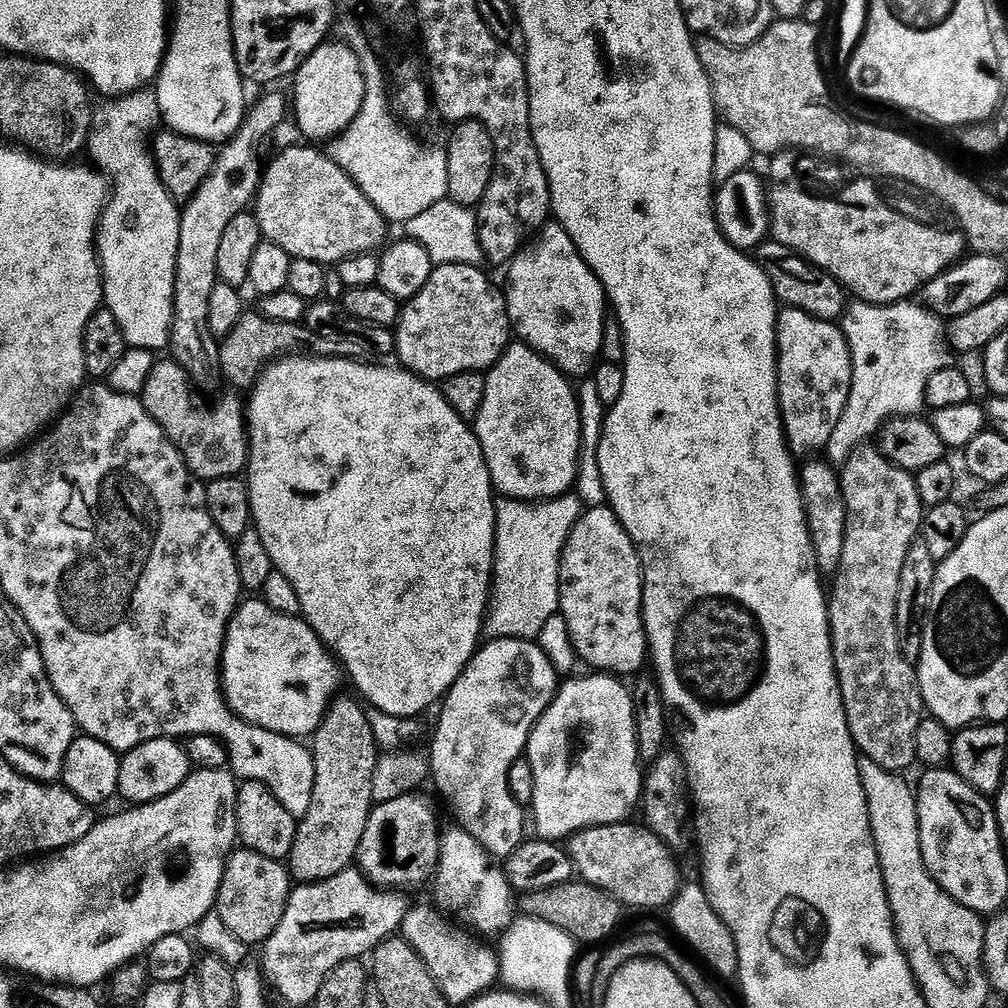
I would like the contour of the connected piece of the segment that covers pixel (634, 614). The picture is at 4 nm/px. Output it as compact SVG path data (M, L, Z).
M611 506L603 508L590 508L581 515L580 521L572 528L570 538L564 547L564 557L560 559L560 611L569 626L569 634L572 636L572 644L577 657L588 664L593 664L593 669L603 670L608 674L624 674L620 672L632 672L636 674L645 667L644 658L649 655L648 638L644 631L644 569L640 559L639 551L632 540L626 534L622 522L616 517L616 511Z

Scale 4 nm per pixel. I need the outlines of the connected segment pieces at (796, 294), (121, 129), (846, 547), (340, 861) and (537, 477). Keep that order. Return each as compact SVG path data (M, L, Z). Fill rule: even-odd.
M775 242L759 244L754 250L754 259L766 274L768 281L772 283L774 294L781 305L797 308L819 320L836 322L843 317L846 307L846 299L844 300L846 289L830 273L815 268L804 257L797 256L786 246Z
M141 90L105 104L108 104L105 108L95 109L90 137L90 152L92 148L92 156L97 160L95 163L114 181L98 229L98 255L104 273L103 303L107 311L118 318L118 326L122 326L122 334L126 334L129 348L148 348L151 352L159 353L160 348L169 347L172 338L172 319L176 314L176 259L182 215L177 201L160 180L149 143L147 146L144 142L144 131L155 120L161 119L160 104L152 90Z
M868 447L857 448L839 473L848 513L840 567L834 576L836 589L830 592L828 624L832 627L832 656L836 660L836 677L852 740L867 759L878 762L878 766L886 770L904 774L908 767L916 764L914 738L918 726L926 719L926 709L917 669L913 661L902 654L896 637L896 607L902 562L906 562L910 546L921 535L926 505L920 500L917 477L889 462L875 447Z
M333 699L324 713L324 721L310 740L312 760L316 763L314 794L310 810L297 823L294 850L290 857L291 875L300 882L329 880L353 867L358 846L362 842L362 834L366 831L366 822L374 807L372 779L378 757L378 745L374 730L367 720L365 705L359 699L356 700Z
M523 342L509 343L504 350L504 355L496 363L486 376L486 398L482 402L482 410L474 422L474 431L478 442L482 446L482 454L486 458L486 466L492 475L493 489L501 497L510 500L526 500L529 502L539 502L541 500L552 500L555 496L563 496L575 485L576 474L580 470L580 435L582 426L580 425L580 402L574 388L571 388L569 377L561 372L559 368L550 360L545 360L539 352L528 347Z

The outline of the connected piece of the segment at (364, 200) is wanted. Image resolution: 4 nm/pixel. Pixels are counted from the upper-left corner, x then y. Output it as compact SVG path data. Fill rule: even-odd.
M316 146L304 147L308 148L286 149L269 168L267 165L263 169L260 186L254 197L254 215L260 223L261 237L267 243L280 245L293 260L310 258L310 262L325 266L336 266L347 256L379 249L386 227L384 215L371 204L366 194L362 194L348 173L336 165L331 155L323 156Z

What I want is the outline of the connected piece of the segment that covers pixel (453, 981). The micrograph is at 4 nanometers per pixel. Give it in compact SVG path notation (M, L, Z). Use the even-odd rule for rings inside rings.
M409 907L404 914L402 936L410 946L414 946L414 950L436 979L442 994L448 999L449 1005L467 1005L468 1001L489 991L495 985L492 983L497 983L500 975L497 953L493 949L491 952L490 949L483 948L479 944L481 941L471 931L457 926L435 907Z

